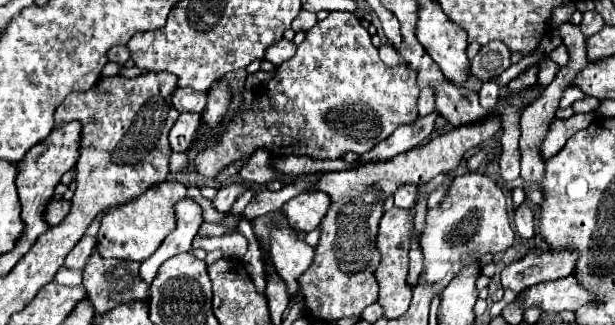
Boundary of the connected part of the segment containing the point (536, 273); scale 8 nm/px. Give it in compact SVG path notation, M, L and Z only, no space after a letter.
M548 251L538 257L526 255L520 261L506 265L502 269L500 281L504 289L520 293L524 287L568 277L572 273L574 263L576 263L576 255L568 251L564 251L564 255L552 255Z

